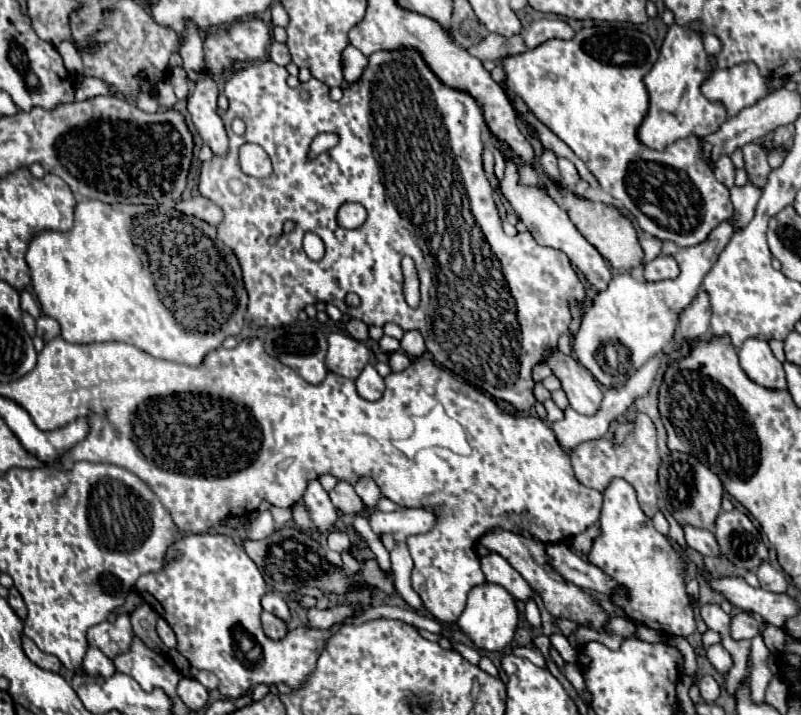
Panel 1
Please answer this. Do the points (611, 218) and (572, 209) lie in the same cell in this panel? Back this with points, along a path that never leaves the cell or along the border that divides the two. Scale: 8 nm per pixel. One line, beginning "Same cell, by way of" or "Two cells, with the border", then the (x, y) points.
Same cell, by way of (591, 215)

